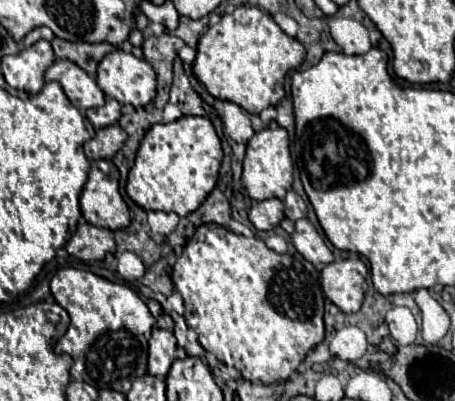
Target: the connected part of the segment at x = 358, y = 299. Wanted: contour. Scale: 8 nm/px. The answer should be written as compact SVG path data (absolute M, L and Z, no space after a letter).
M353 257L324 266L320 282L324 294L346 314L358 312L364 299L364 272L366 265L360 258Z

